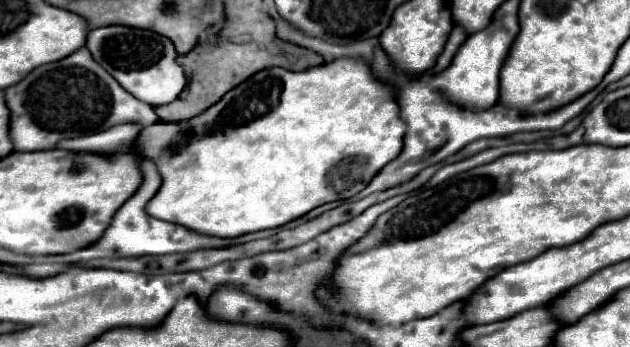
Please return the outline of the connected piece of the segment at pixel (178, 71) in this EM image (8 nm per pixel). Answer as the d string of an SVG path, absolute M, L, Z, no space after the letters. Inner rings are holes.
M125 25L99 27L89 33L87 49L91 51L93 59L121 83L123 89L127 89L137 99L141 99L153 107L173 103L187 85L185 71L177 63L175 45L165 35L125 27ZM143 33L145 33L145 45L143 45Z

